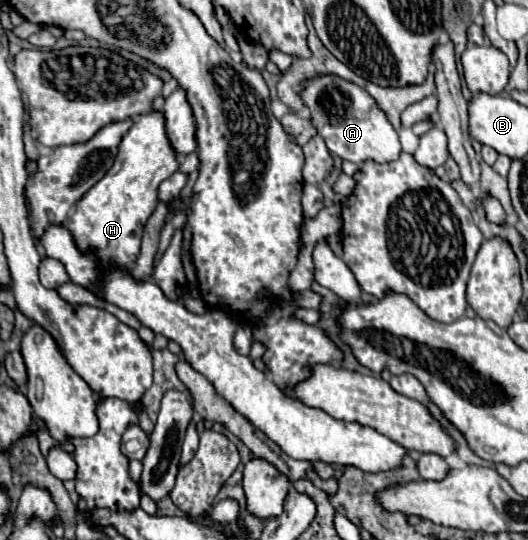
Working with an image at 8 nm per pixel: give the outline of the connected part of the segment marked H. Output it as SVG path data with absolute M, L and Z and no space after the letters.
M148 112L136 118L134 126L120 142L118 156L106 176L94 184L76 204L66 228L80 252L96 252L100 268L130 270L140 252L140 240L148 216L158 204L158 186L180 166L164 128L162 112Z

